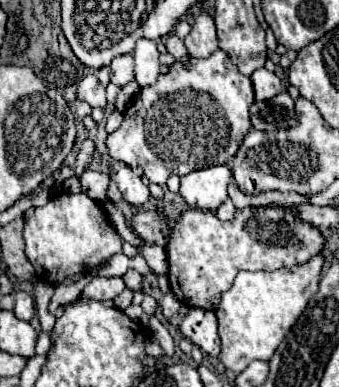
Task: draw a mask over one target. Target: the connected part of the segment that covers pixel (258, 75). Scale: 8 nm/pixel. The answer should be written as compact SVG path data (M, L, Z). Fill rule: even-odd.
M264 67L254 71L250 75L252 79L252 85L254 85L254 91L256 91L256 101L266 101L266 99L272 99L274 95L278 95L282 91L282 83L280 79L276 77L276 73L270 73L266 71Z

